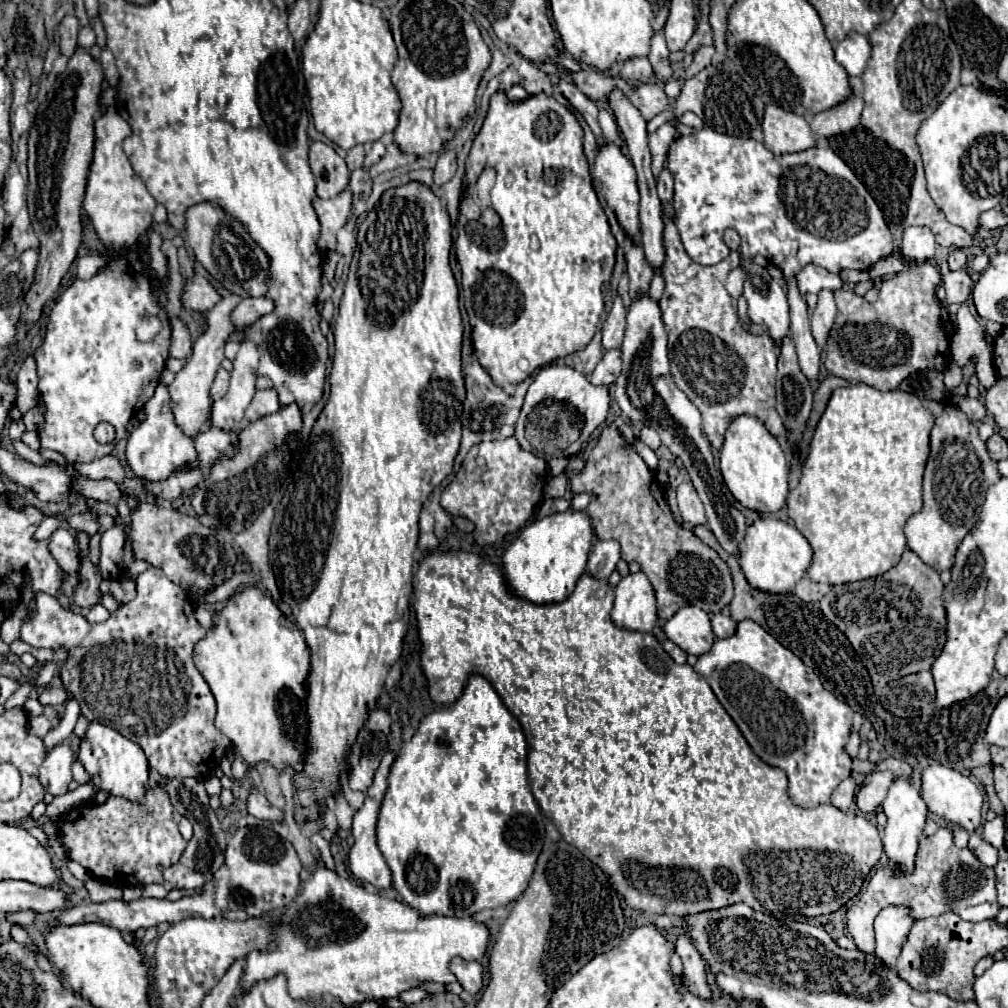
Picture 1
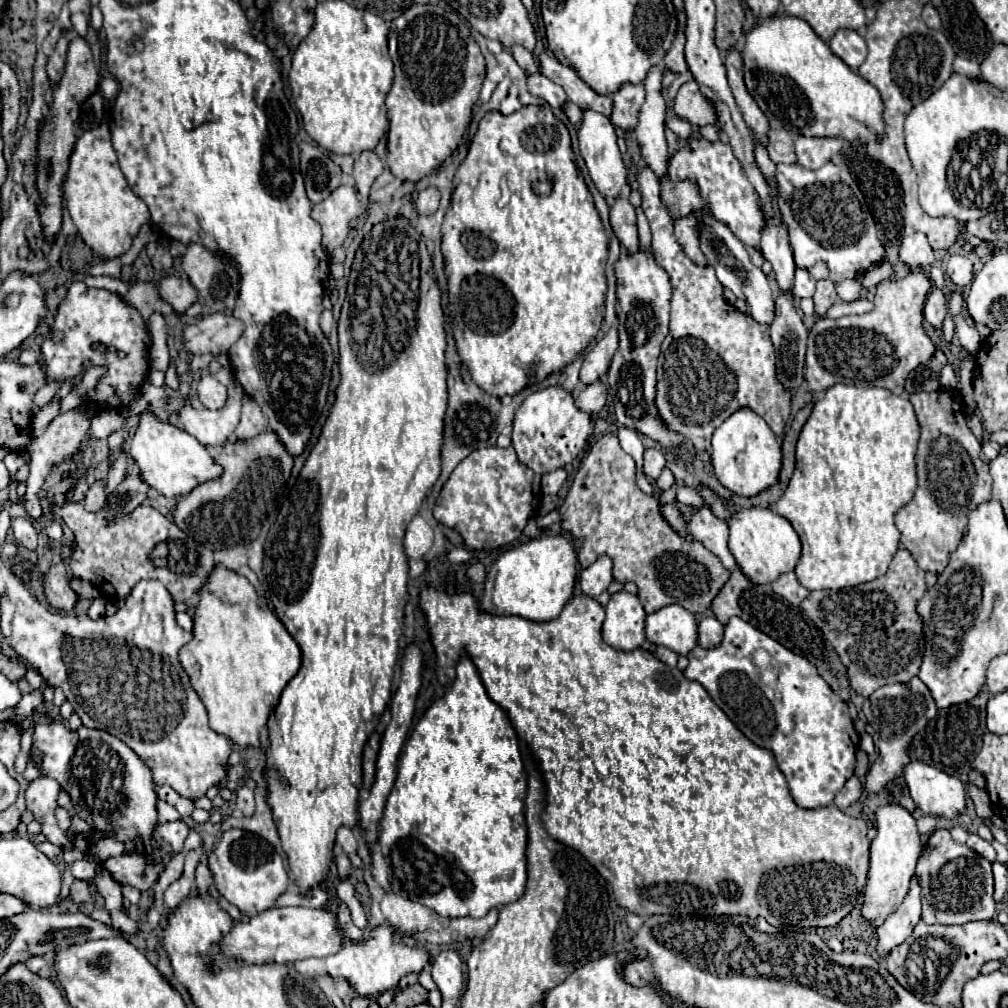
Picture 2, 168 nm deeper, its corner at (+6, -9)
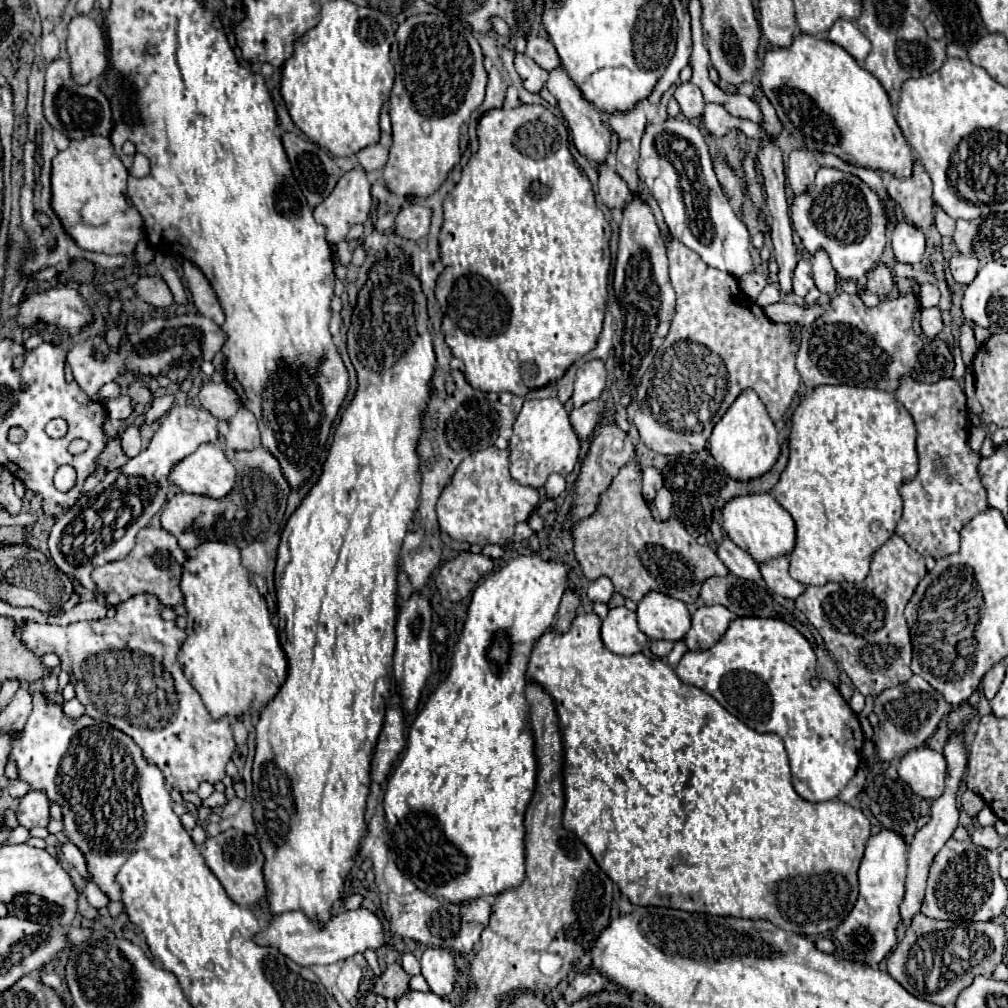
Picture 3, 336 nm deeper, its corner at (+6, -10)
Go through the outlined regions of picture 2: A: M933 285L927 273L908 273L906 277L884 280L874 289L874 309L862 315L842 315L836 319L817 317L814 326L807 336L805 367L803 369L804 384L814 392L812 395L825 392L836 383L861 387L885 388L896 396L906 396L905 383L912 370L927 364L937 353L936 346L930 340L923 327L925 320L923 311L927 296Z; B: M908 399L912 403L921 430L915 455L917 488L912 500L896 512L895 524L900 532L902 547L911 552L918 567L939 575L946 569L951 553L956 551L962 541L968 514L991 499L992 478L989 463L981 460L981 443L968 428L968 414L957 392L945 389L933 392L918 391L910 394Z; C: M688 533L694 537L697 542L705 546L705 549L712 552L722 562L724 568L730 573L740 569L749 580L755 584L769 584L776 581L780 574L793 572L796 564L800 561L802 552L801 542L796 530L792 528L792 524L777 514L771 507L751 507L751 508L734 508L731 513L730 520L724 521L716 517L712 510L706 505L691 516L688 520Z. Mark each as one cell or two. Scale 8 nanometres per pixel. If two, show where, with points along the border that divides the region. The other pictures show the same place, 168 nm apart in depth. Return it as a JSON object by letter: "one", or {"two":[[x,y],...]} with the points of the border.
{"A":"one","B":"one","C":{"two":[[727,521],[728,536],[726,545],[739,568]]}}

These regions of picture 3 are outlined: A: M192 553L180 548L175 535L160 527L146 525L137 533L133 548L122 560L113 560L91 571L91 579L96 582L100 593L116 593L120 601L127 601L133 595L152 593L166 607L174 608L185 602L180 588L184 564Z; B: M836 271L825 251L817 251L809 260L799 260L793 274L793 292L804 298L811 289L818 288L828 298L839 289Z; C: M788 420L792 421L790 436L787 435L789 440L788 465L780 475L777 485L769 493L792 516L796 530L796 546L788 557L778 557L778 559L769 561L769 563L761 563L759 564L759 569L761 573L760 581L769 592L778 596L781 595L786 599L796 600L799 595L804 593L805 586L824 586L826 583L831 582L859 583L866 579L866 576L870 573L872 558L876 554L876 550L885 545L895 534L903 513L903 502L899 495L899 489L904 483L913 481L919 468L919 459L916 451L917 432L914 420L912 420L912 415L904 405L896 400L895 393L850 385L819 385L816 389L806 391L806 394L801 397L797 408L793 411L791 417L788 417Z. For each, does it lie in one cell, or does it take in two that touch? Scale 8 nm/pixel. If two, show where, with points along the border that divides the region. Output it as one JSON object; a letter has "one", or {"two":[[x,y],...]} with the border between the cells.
{"A":"one","B":{"two":[[809,260],[812,274],[815,287]]},"C":{"two":[[788,557],[789,574],[804,586]]}}

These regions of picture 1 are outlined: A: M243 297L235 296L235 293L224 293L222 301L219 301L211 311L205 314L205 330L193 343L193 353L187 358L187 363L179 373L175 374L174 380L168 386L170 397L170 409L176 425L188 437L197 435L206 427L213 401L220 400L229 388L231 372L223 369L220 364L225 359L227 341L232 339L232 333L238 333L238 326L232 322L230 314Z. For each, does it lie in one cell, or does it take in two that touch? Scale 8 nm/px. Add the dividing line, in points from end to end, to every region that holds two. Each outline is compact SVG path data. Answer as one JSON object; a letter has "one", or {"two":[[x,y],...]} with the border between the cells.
{"A":{"two":[[220,366],[209,388],[209,397],[212,401]]}}

